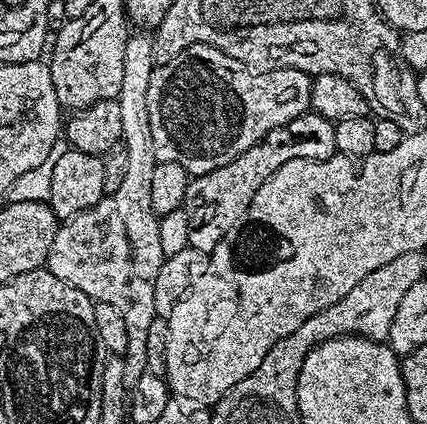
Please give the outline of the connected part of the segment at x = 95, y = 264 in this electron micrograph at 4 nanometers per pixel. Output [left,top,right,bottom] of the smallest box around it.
[46,33,166,389]

